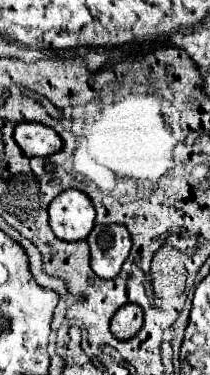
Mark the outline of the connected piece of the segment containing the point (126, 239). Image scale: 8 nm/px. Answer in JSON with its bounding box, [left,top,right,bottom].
[87,223,131,279]

